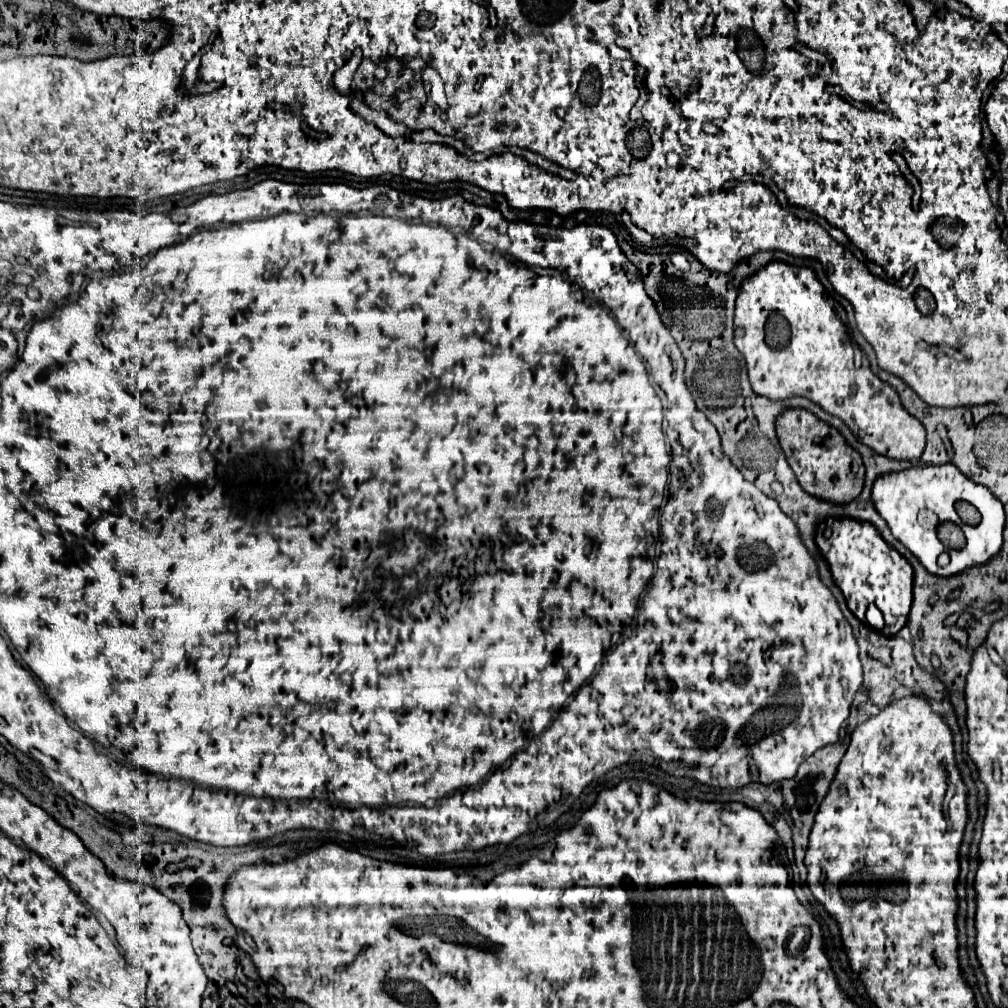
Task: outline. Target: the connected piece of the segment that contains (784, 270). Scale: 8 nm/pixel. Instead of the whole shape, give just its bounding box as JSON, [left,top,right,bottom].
[734,262,926,460]

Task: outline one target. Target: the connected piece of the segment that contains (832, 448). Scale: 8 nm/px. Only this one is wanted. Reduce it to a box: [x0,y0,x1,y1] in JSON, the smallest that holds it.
[776,408,864,502]

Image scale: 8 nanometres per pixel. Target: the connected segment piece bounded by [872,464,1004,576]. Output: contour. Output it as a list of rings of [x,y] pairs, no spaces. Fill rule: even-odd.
[[[918,464],[900,472],[888,472],[884,476],[878,476],[874,480],[872,486],[872,502],[876,512],[886,520],[888,528],[892,530],[892,536],[896,540],[900,540],[920,562],[922,566],[930,572],[930,574],[940,574],[940,576],[950,576],[950,574],[958,574],[966,568],[978,566],[988,562],[990,558],[994,558],[1002,546],[1002,530],[1004,530],[1004,508],[1002,502],[984,486],[968,480],[954,464],[940,464],[940,466],[932,466],[932,464]],[[956,500],[966,500],[970,504],[974,504],[980,512],[980,524],[976,526],[968,526],[960,520],[960,516],[954,510],[954,502]],[[926,508],[930,512],[934,512],[940,520],[952,520],[956,522],[964,536],[966,536],[966,544],[960,550],[950,550],[952,558],[948,566],[938,566],[936,560],[940,556],[940,552],[944,550],[942,542],[936,538],[936,532],[930,528],[924,528],[918,522],[918,512]]]

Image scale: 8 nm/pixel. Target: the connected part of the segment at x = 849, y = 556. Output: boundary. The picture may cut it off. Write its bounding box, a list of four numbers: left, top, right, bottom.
[816,518,912,634]

